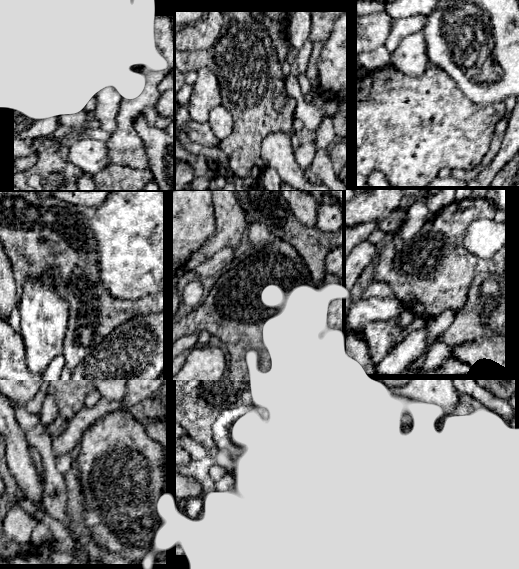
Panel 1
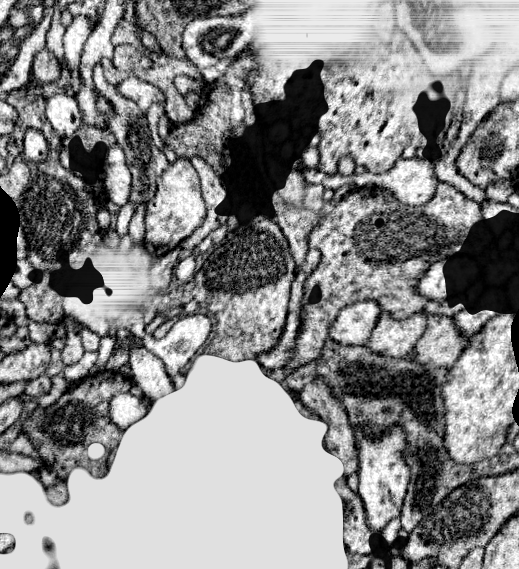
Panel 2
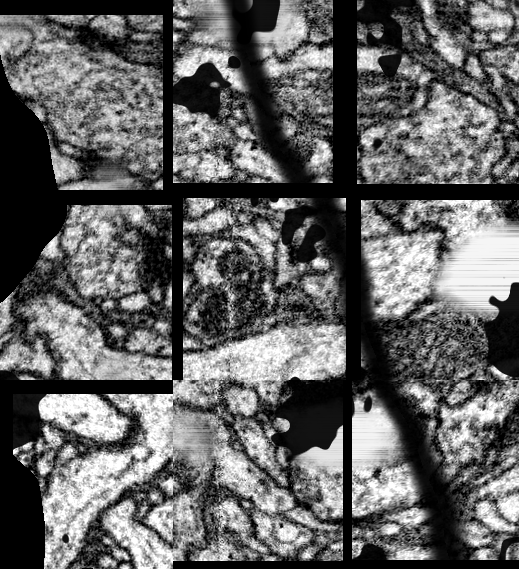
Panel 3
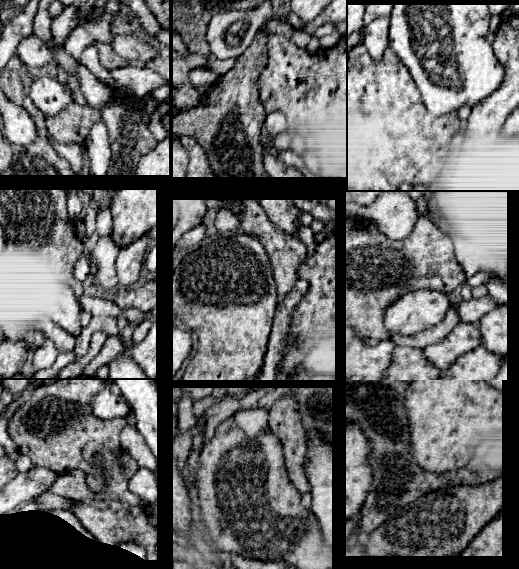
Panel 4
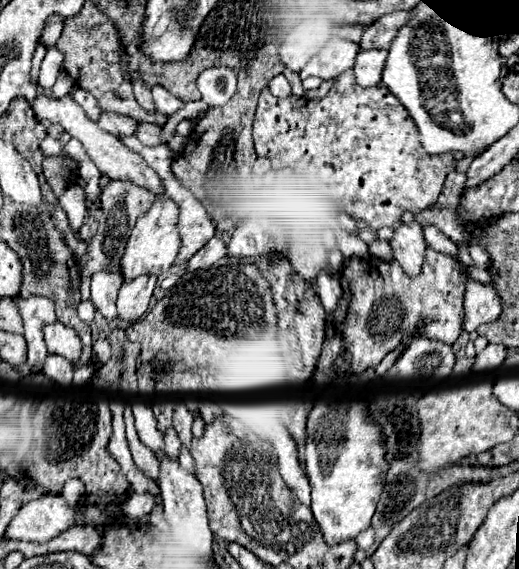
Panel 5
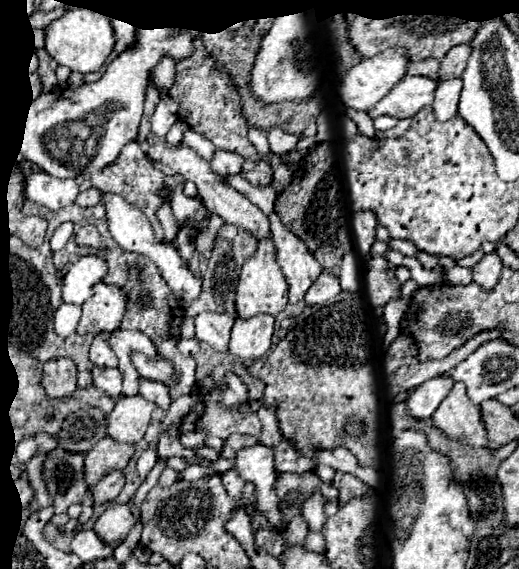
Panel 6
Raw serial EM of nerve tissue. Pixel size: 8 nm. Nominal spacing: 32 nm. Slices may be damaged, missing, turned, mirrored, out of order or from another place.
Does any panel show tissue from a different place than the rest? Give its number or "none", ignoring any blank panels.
3

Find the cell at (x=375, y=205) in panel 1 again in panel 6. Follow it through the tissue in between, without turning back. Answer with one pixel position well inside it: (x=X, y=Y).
(x=127, y=423)

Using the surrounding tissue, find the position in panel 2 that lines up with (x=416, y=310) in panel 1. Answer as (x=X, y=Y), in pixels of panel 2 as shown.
(x=55, y=472)

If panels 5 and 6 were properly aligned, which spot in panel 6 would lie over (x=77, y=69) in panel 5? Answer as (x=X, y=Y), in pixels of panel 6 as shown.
(x=193, y=114)

